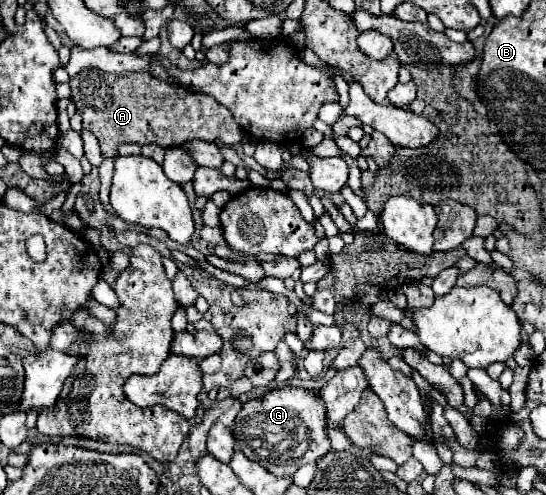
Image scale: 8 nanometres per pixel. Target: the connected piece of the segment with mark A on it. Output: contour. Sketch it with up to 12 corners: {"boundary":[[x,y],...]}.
{"boundary":[[148,73],[70,79],[104,157],[120,143],[166,149],[244,137],[216,99],[166,97]]}

